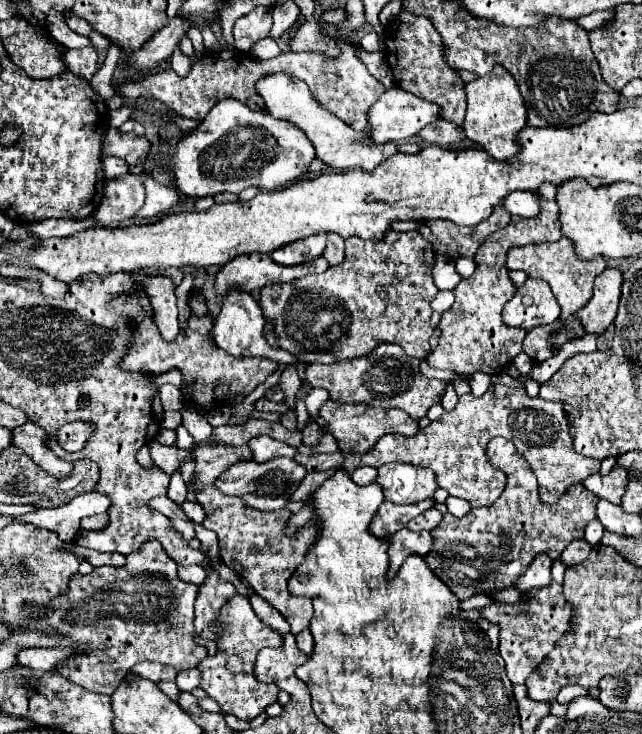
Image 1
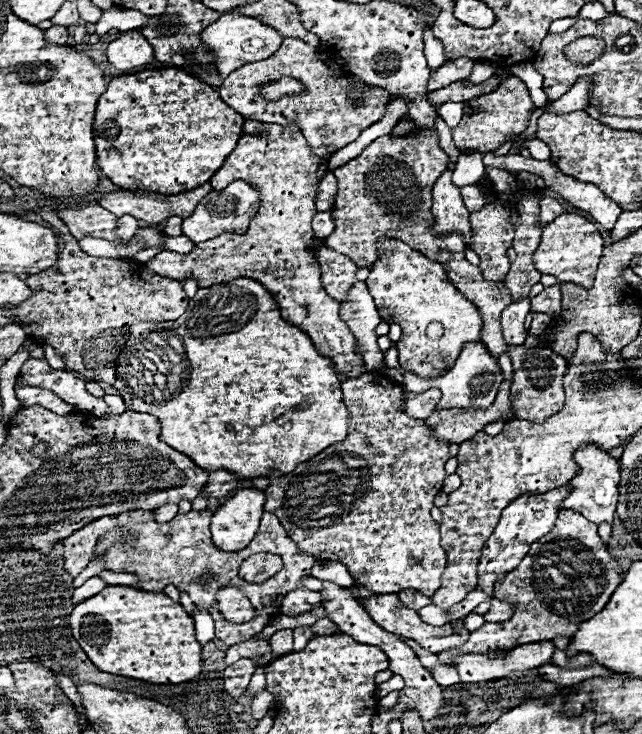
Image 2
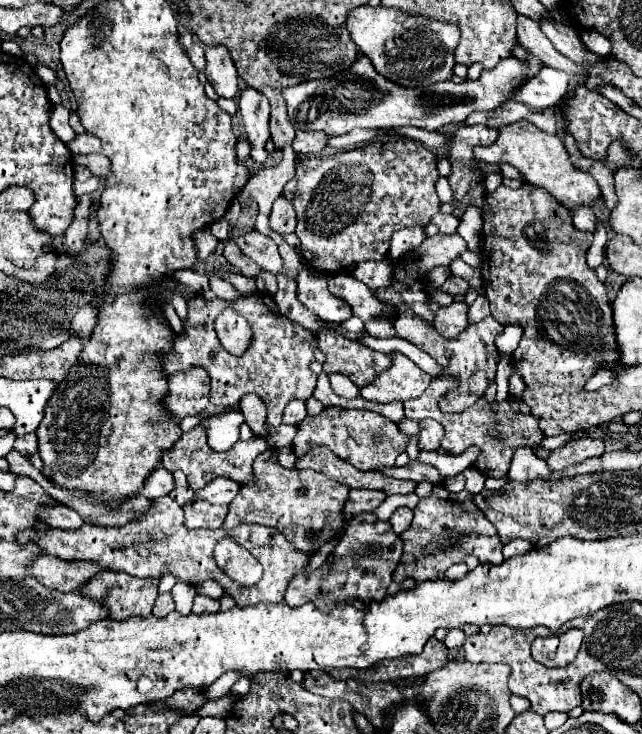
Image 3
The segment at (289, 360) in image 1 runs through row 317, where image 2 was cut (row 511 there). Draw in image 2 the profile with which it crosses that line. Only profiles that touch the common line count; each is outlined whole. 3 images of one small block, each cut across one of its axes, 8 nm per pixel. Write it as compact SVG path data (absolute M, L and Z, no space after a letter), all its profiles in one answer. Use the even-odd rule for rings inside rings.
M256 488L236 490L212 516L212 542L224 552L246 548L264 514L264 492Z

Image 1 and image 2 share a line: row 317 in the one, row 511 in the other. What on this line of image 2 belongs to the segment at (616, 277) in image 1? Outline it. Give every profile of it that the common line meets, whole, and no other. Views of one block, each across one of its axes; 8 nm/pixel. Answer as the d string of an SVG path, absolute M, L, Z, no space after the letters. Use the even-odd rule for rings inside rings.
M586 444L576 452L576 462L580 466L578 474L570 480L572 492L564 498L560 508L570 508L592 520L594 524L608 522L612 524L618 502L618 482L620 482L620 464L608 452L602 452L594 444Z

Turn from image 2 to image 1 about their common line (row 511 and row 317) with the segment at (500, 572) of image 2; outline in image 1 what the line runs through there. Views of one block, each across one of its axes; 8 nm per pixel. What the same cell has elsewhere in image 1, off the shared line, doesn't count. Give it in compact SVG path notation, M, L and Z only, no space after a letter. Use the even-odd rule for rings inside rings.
M528 278L504 306L504 322L508 326L532 330L542 324L552 324L560 316L560 306L544 280Z

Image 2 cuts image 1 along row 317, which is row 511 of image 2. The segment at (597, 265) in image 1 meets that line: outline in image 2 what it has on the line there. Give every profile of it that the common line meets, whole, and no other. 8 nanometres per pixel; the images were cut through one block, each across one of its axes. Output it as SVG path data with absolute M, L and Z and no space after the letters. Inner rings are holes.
M562 508L550 534L536 540L518 568L506 572L494 586L494 598L514 604L514 614L506 622L490 622L474 632L460 648L438 654L444 666L452 666L456 656L480 654L492 650L508 650L520 644L552 640L556 636L572 636L584 620L600 612L612 592L622 582L622 568L606 552L598 536L598 526L574 510Z

